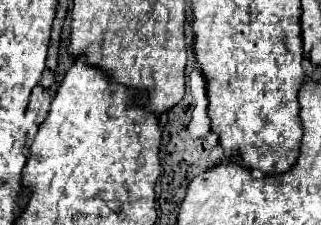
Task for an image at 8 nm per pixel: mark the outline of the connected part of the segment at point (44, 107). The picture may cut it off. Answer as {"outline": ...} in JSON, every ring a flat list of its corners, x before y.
{"outline":[[38,85,38,87,32,89,30,103,28,103,28,109,26,109,26,131,28,131,26,147,32,145,38,127,48,117,48,111,50,111,50,95]]}

